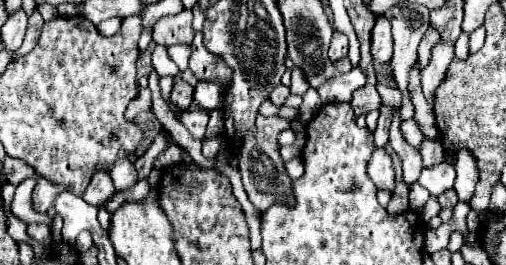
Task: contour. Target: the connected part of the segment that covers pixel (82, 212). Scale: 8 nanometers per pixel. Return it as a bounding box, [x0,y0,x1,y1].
[55,191,113,249]

